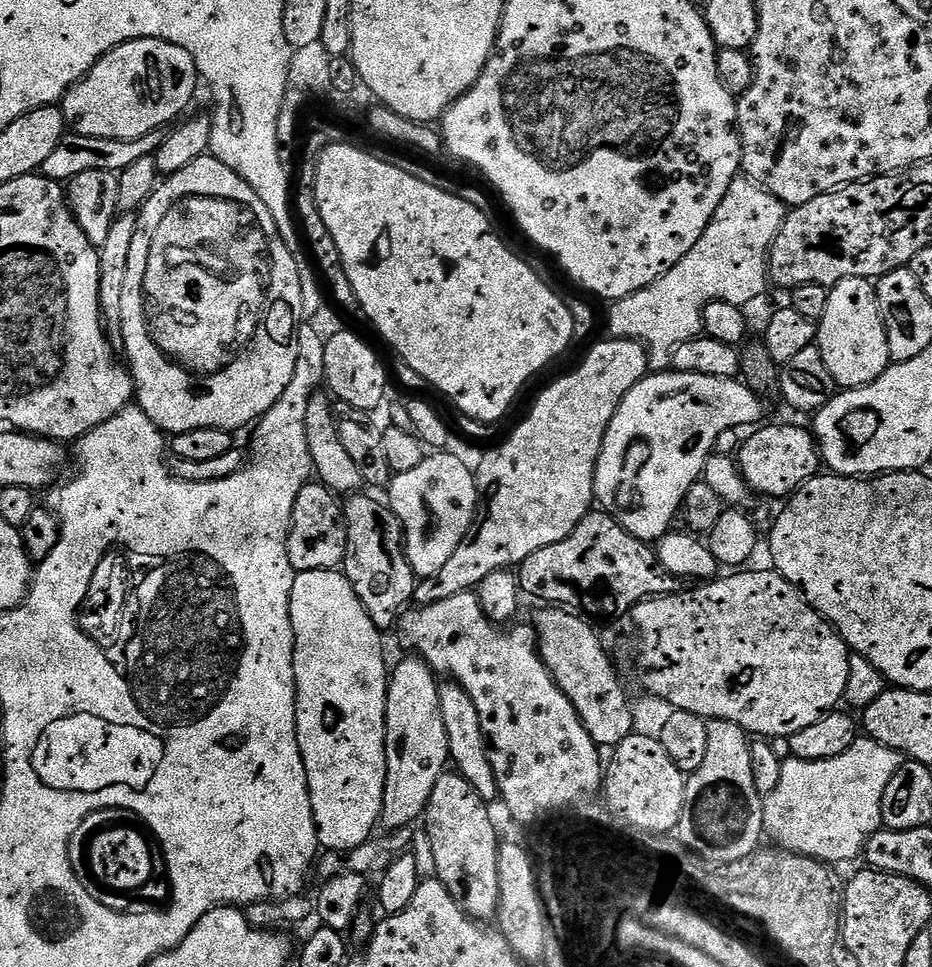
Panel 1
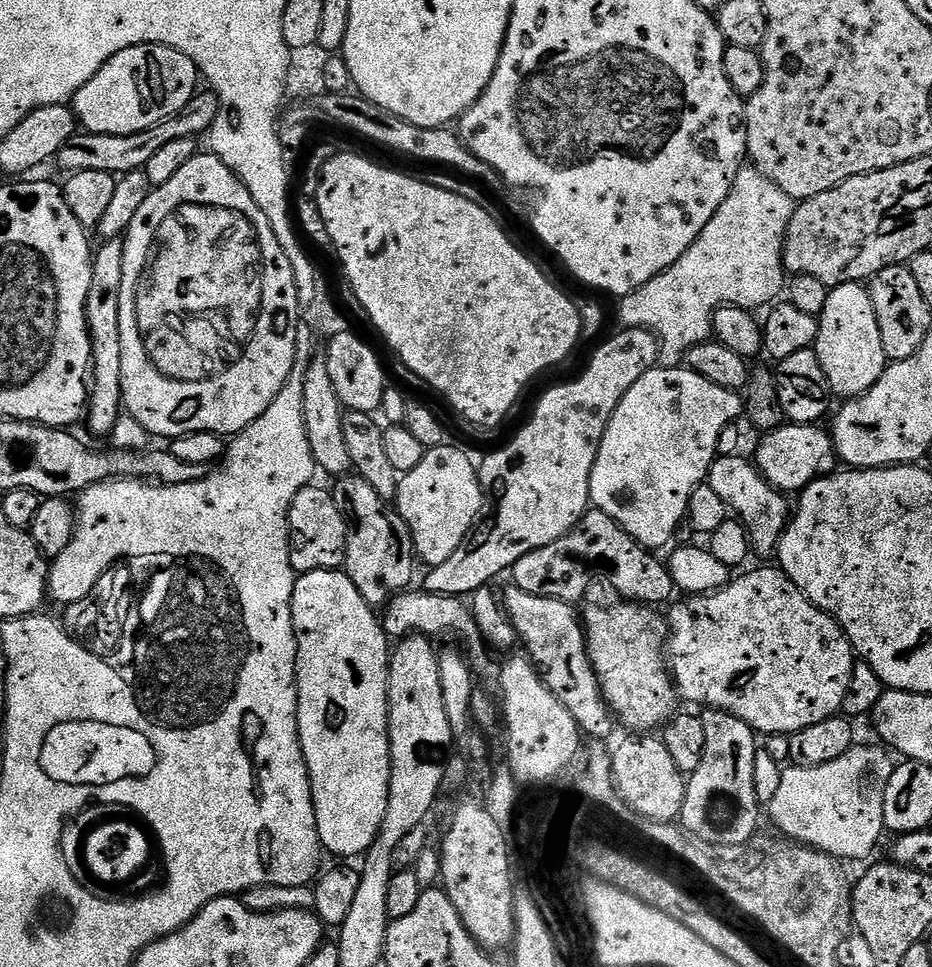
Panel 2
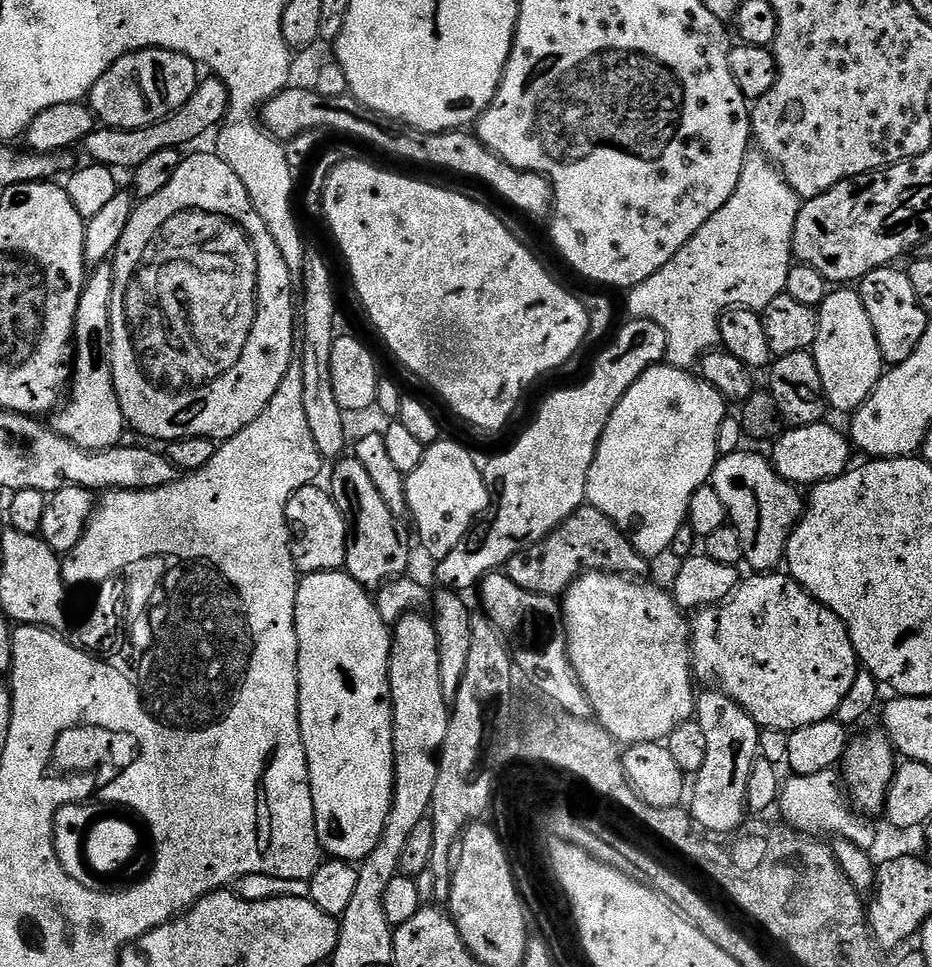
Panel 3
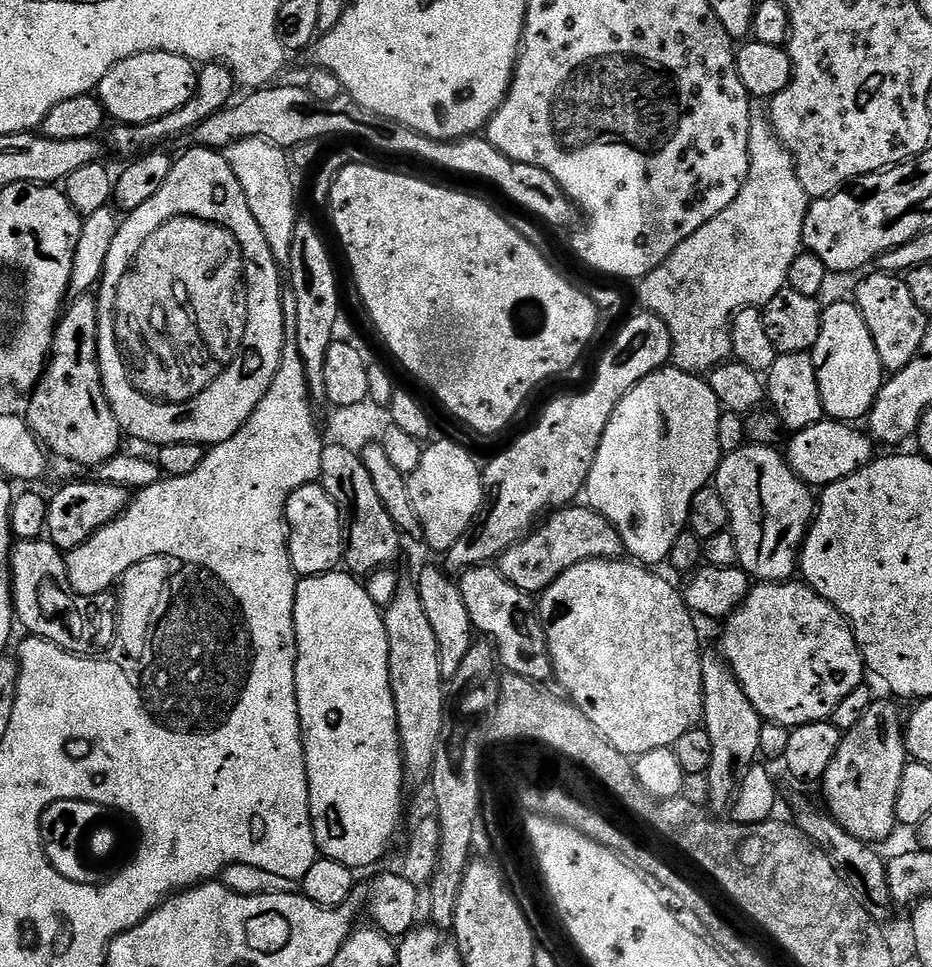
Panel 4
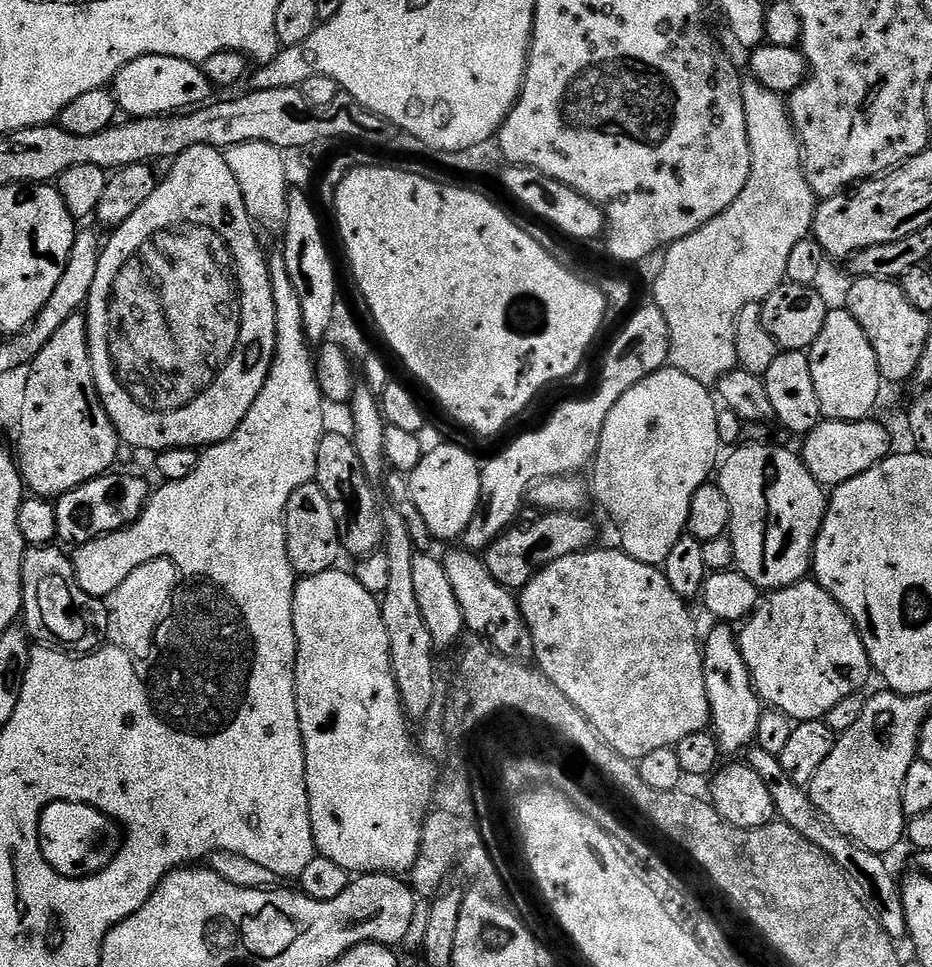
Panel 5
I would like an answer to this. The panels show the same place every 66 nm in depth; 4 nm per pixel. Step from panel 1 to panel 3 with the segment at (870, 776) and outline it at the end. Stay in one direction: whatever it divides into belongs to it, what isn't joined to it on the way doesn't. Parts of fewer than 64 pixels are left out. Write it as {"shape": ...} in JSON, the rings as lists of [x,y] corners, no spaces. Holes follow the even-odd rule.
{"shape":[[[835,771],[805,776],[789,775],[783,781],[778,801],[783,823],[795,828],[801,834],[811,834],[816,838],[839,838],[848,840],[854,846],[872,850],[876,844],[876,832],[863,815],[857,814],[850,807],[846,793]],[[868,823],[868,824],[867,824]]]}

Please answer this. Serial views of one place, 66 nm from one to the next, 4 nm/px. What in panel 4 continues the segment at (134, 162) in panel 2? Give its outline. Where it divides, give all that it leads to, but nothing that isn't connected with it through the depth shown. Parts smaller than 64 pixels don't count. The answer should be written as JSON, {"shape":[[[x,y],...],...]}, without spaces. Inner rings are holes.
{"shape":[[[205,63],[196,74],[196,95],[190,102],[186,102],[186,106],[182,106],[162,118],[141,125],[113,123],[111,125],[113,128],[107,129],[107,132],[109,131],[108,144],[114,151],[128,156],[124,158],[132,158],[152,147],[163,145],[160,144],[163,140],[176,140],[179,136],[187,137],[198,125],[206,122],[206,118],[218,114],[222,109],[233,103],[234,97],[237,95],[237,93],[235,94],[236,91],[238,91],[236,75],[233,74],[232,69],[227,64]]]}

